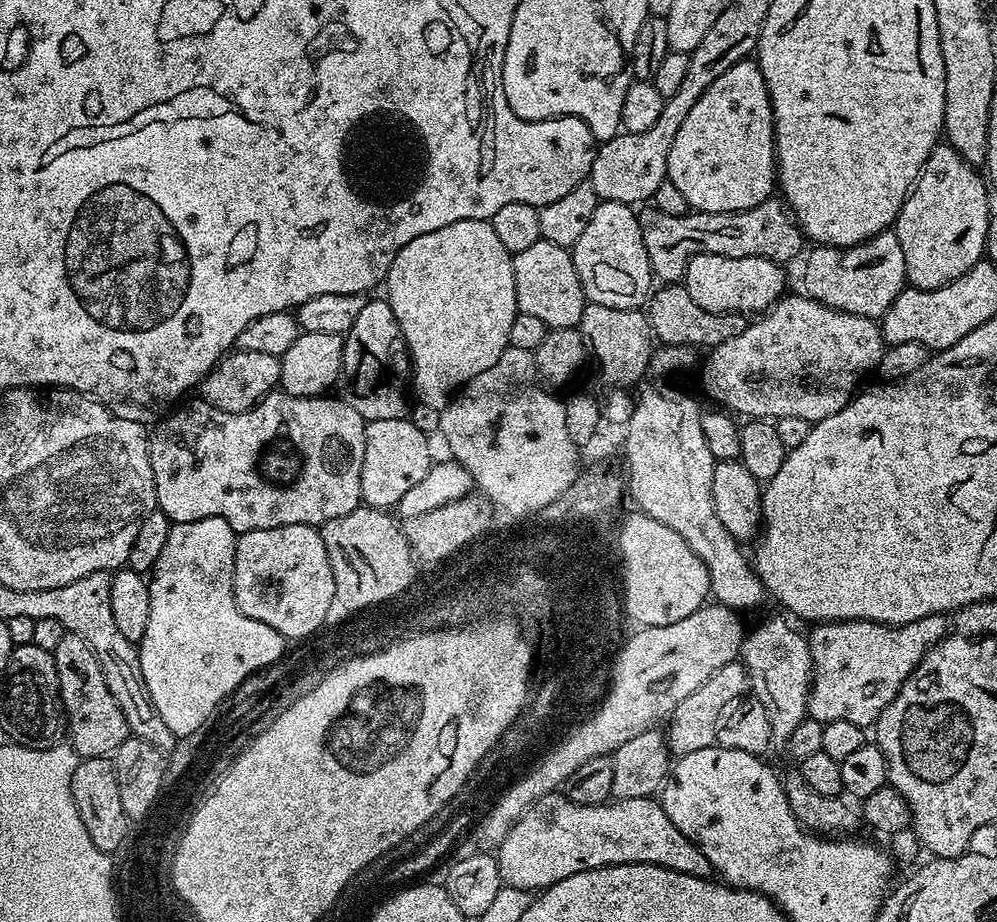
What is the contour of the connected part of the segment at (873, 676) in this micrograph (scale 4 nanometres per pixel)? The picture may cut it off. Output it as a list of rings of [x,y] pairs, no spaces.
[[[941,614],[918,618],[909,624],[879,624],[869,620],[829,620],[815,625],[806,639],[812,659],[812,686],[808,693],[808,716],[821,724],[854,722],[867,729],[875,725],[880,711],[898,694],[902,682],[928,649],[950,631],[949,617]]]

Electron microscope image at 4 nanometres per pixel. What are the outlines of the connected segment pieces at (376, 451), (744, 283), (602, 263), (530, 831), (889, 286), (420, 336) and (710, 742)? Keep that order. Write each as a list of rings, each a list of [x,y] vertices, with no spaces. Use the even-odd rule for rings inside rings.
[[[408,418],[370,420],[364,425],[360,499],[369,508],[395,509],[402,494],[413,488],[433,466],[434,457],[427,434],[410,421]]]
[[[698,254],[690,258],[682,281],[684,288],[707,312],[763,314],[785,295],[781,265],[766,258],[726,258],[718,254]]]
[[[599,201],[580,243],[570,251],[584,295],[591,303],[639,309],[649,299],[654,288],[654,277],[646,246],[642,242],[640,218],[633,205]]]
[[[559,791],[549,792],[541,800],[535,800],[522,814],[522,818],[514,822],[494,855],[501,881],[507,887],[509,884],[520,892],[531,894],[562,882],[562,878],[570,878],[570,874],[582,874],[586,870],[605,868],[611,864],[657,864],[675,872],[705,878],[711,877],[714,872],[706,854],[702,854],[702,850],[698,850],[698,846],[694,846],[694,842],[690,842],[690,838],[686,838],[686,834],[682,834],[682,830],[678,830],[670,818],[666,818],[666,810],[660,805],[659,799],[650,796],[613,799],[602,804],[579,804]]]
[[[895,231],[880,232],[874,238],[856,244],[853,248],[816,246],[813,249],[804,264],[803,291],[836,312],[849,312],[876,320],[883,317],[890,302],[894,302],[894,298],[898,298],[898,294],[906,286],[906,258],[902,258],[902,246],[898,243]]]
[[[459,220],[450,222],[450,226],[442,226],[442,230],[430,230],[430,234],[418,234],[414,242],[406,242],[402,250],[396,252],[394,262],[390,266],[386,277],[388,293],[386,299],[390,310],[394,310],[394,318],[398,318],[398,326],[402,330],[404,340],[408,343],[408,355],[410,357],[410,388],[416,396],[428,408],[439,410],[460,391],[464,385],[469,384],[482,370],[490,370],[494,362],[504,360],[510,345],[510,326],[514,323],[514,318],[518,311],[516,306],[516,287],[514,286],[514,266],[512,265],[513,253],[502,246],[502,241],[498,239],[498,234],[494,234],[491,223],[486,220]]]
[[[735,660],[720,667],[698,690],[694,690],[678,704],[667,721],[666,739],[668,751],[677,757],[695,750],[713,747],[716,741],[718,717],[728,702],[745,695],[748,687],[748,674],[741,661]]]

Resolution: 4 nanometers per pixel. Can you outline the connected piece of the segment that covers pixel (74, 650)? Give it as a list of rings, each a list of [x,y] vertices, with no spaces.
[[[65,632],[62,642],[58,642],[54,655],[58,666],[60,697],[68,721],[66,736],[77,757],[111,757],[118,750],[118,746],[122,746],[122,742],[129,738],[128,719],[122,706],[118,706],[114,694],[110,694],[110,686],[106,686],[102,666],[90,642],[86,642],[86,638],[78,634]]]

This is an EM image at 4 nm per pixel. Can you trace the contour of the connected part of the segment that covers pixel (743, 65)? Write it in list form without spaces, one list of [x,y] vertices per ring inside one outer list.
[[[749,58],[739,60],[722,78],[718,78],[710,85],[710,90],[694,102],[690,114],[686,114],[686,122],[682,122],[682,127],[678,129],[678,134],[674,138],[674,146],[670,146],[670,158],[668,159],[668,181],[674,186],[678,186],[682,198],[686,198],[689,209],[697,212],[741,212],[750,210],[750,206],[758,206],[762,201],[769,199],[773,195],[774,189],[778,184],[776,174],[776,135],[774,134],[774,122],[772,121],[772,103],[770,94],[766,90],[766,78],[762,76],[762,70],[755,59]]]

